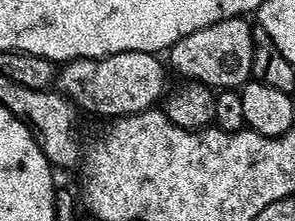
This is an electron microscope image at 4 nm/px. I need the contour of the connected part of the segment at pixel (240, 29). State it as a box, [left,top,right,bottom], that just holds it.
[168,17,254,89]

